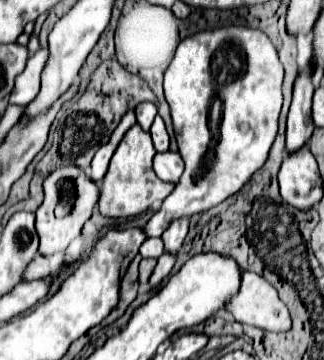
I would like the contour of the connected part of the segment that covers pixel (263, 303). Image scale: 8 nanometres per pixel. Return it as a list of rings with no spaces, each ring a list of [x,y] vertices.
[[[242,272],[240,290],[230,298],[224,310],[234,314],[242,324],[252,324],[270,332],[290,330],[286,304],[278,298],[276,288],[254,272]]]

